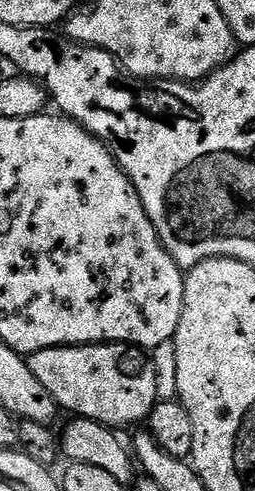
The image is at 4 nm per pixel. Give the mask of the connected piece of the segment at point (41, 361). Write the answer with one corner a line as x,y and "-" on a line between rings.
89,343
86,345
80,345
77,347
50,347
49,349
41,349
40,351
33,352
32,355
26,356
27,364
29,369
33,373
33,377
37,377
37,381
41,381
41,385
45,385
45,389
50,395
55,399
56,404
60,408
63,407
67,411
72,411
70,414
72,416
86,419
93,423
101,423
104,427
109,427
112,429
120,429
119,427
125,427
127,425
133,425
137,422
139,424
144,422
151,414
152,409
158,402
158,395
156,393
156,373
154,366
150,363
150,360
145,359
146,355
140,348
131,346
125,343

